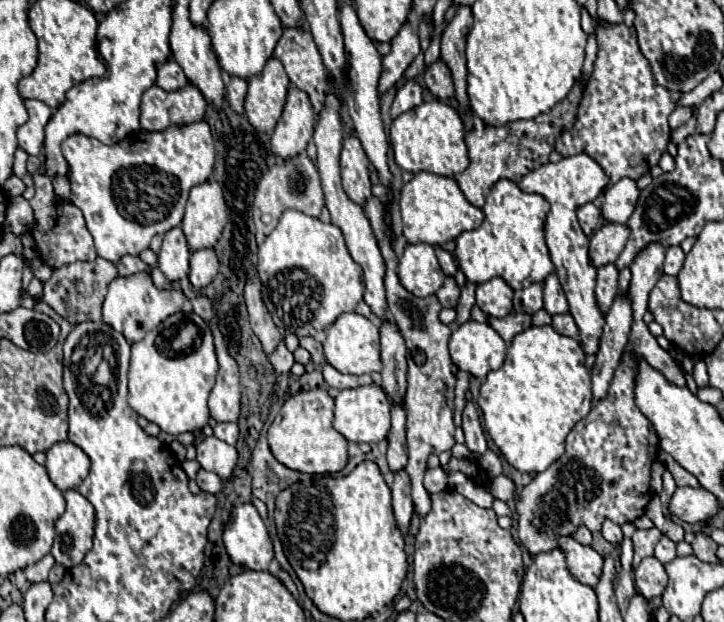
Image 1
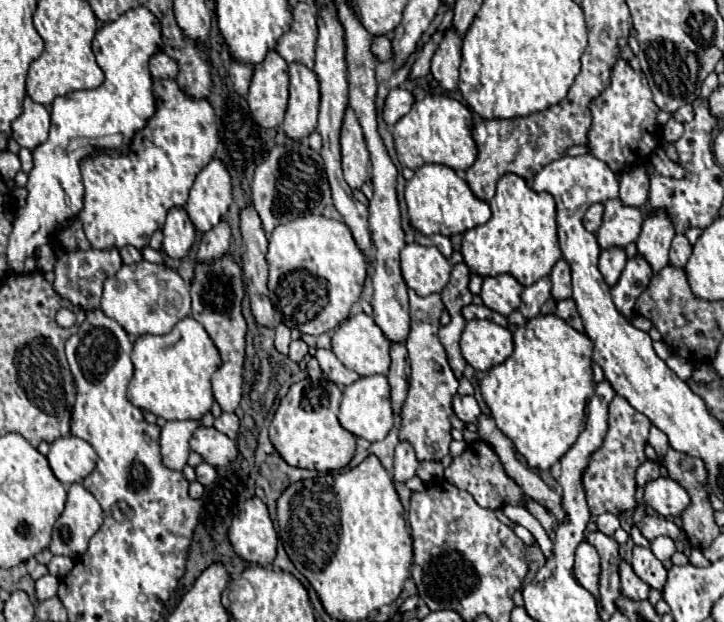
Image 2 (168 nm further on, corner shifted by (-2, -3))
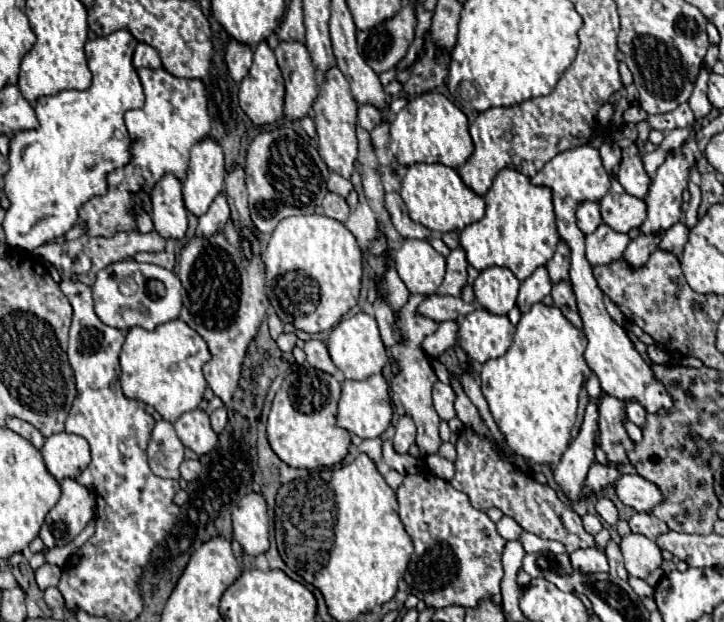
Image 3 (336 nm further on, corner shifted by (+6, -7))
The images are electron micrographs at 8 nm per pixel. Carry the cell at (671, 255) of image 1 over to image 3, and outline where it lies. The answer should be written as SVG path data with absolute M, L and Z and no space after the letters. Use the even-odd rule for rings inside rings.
M677 222L675 226L671 226L671 230L667 230L663 234L663 238L659 242L659 248L675 254L677 258L681 258L683 246L687 244L687 234L689 234L689 230L685 228L685 224L683 222Z

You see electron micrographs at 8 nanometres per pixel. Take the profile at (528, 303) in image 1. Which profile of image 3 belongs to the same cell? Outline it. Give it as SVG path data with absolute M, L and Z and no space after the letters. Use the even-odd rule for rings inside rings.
M537 268L527 280L521 282L519 296L517 296L517 308L521 310L521 314L525 314L533 304L541 302L549 292L551 292L551 288L549 288L547 270Z

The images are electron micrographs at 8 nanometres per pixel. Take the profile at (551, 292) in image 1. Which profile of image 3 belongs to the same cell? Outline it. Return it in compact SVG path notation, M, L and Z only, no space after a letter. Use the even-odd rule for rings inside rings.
M559 242L555 256L547 262L547 272L549 272L551 284L565 282L569 278L569 248L565 242Z

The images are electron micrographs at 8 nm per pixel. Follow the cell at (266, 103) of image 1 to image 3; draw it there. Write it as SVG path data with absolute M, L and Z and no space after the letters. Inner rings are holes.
M261 42L253 52L253 66L251 66L249 74L239 84L239 106L251 118L251 122L255 126L273 124L275 120L279 120L283 116L283 94L285 94L283 76L277 66L275 54L265 42Z

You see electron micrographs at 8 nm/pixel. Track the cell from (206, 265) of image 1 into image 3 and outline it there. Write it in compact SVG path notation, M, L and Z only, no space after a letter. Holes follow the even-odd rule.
M219 194L211 204L211 208L207 210L207 214L199 218L199 226L195 234L199 234L199 238L209 238L211 234L223 232L223 226L227 222L229 222L229 206L225 200L225 194Z

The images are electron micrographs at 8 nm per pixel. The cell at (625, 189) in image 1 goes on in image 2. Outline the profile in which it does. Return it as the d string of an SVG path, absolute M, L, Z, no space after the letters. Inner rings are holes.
M633 166L623 172L619 182L619 198L627 202L627 206L645 206L649 200L649 176L645 166Z

